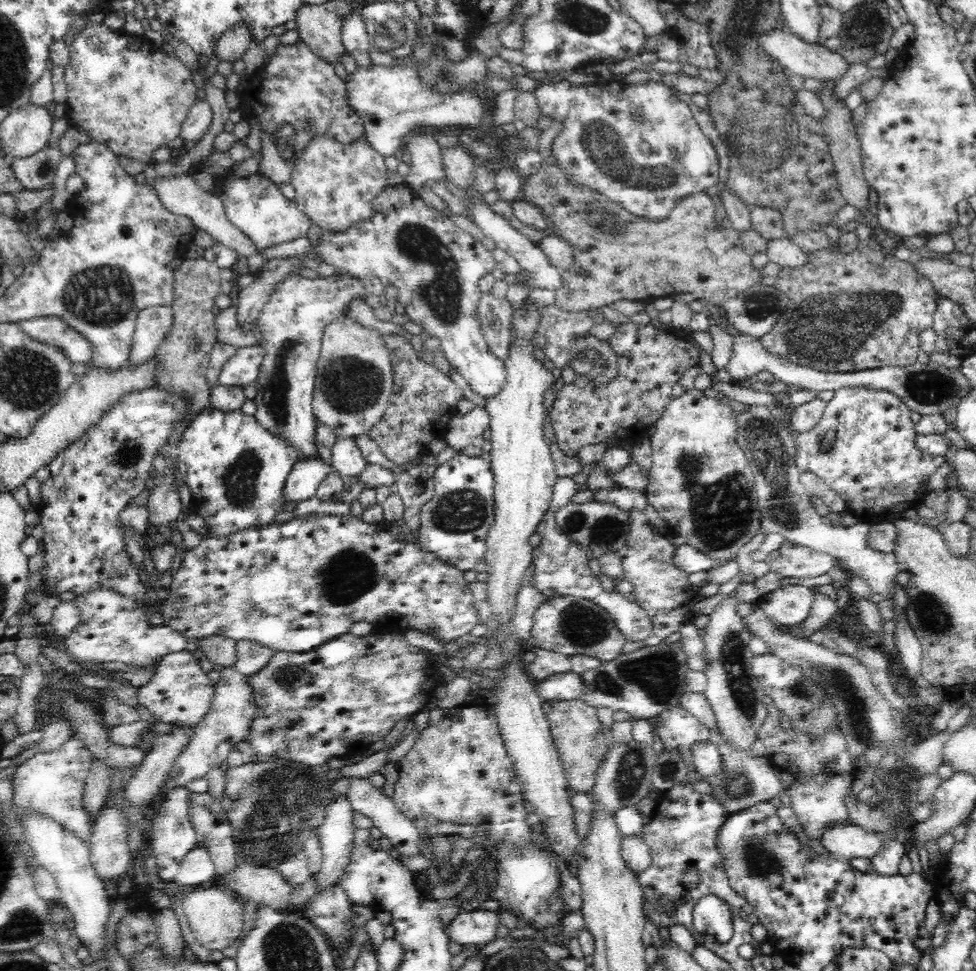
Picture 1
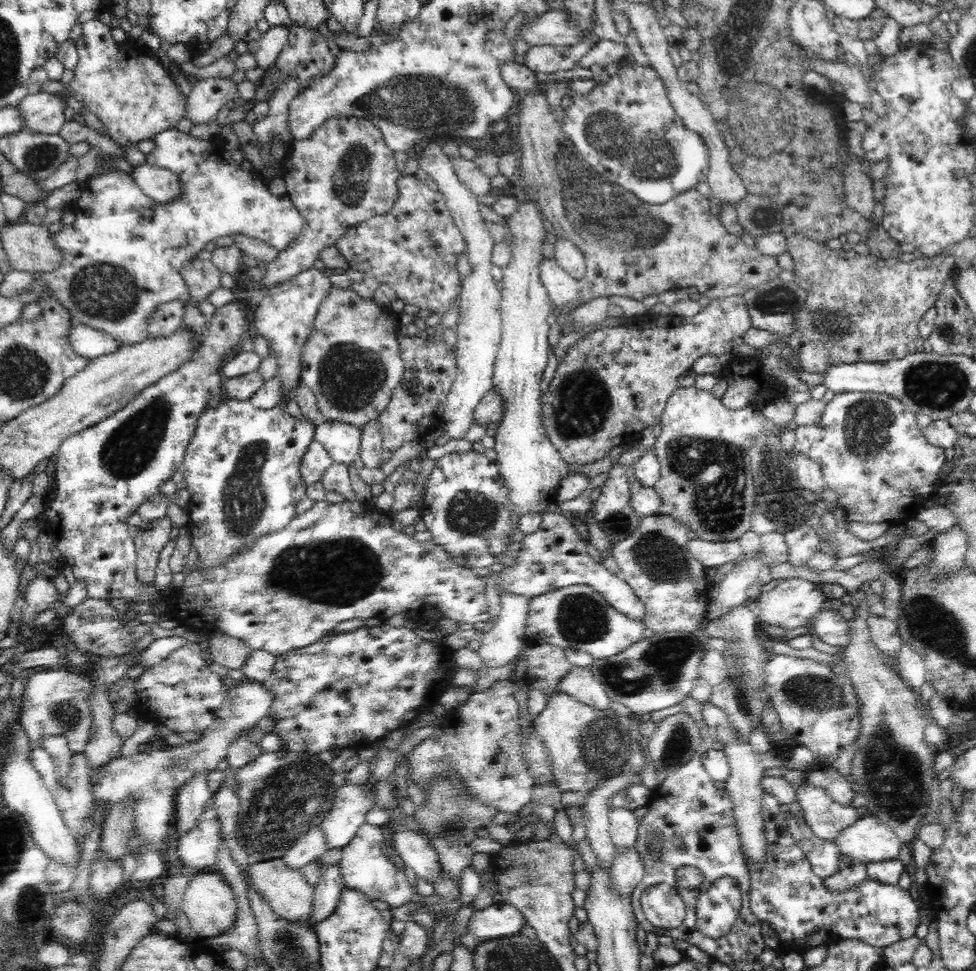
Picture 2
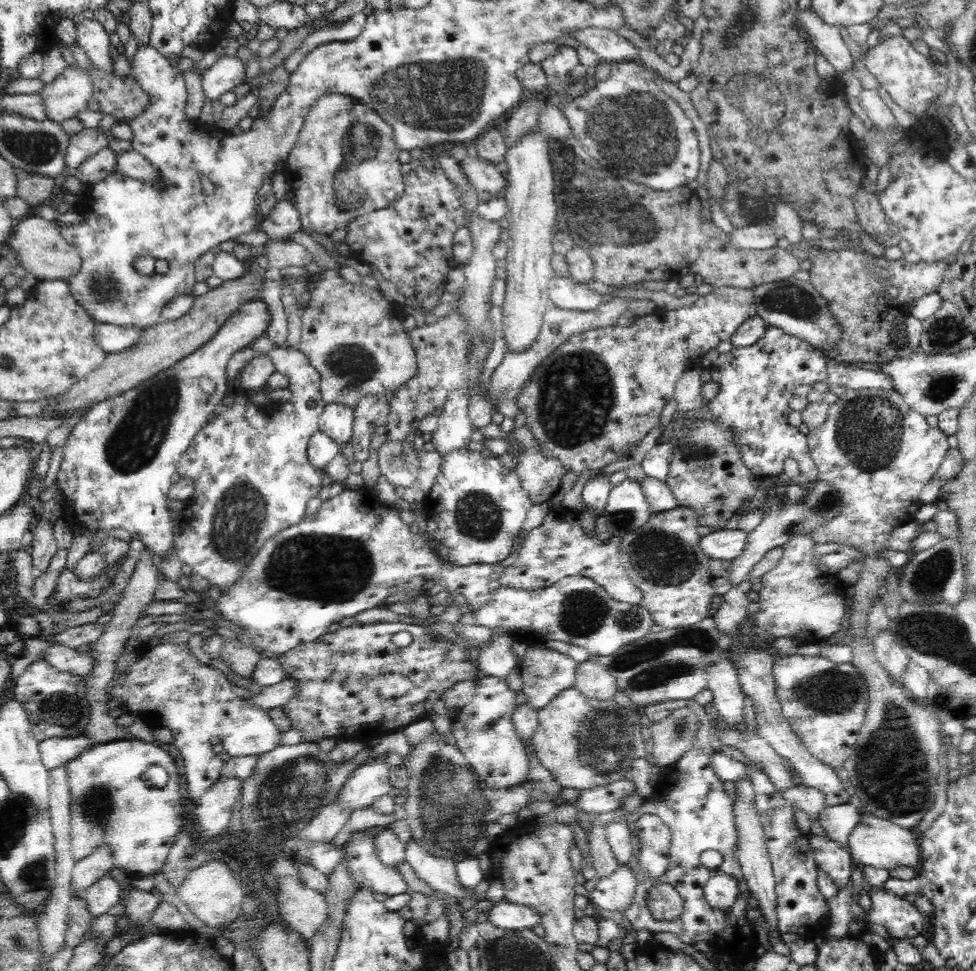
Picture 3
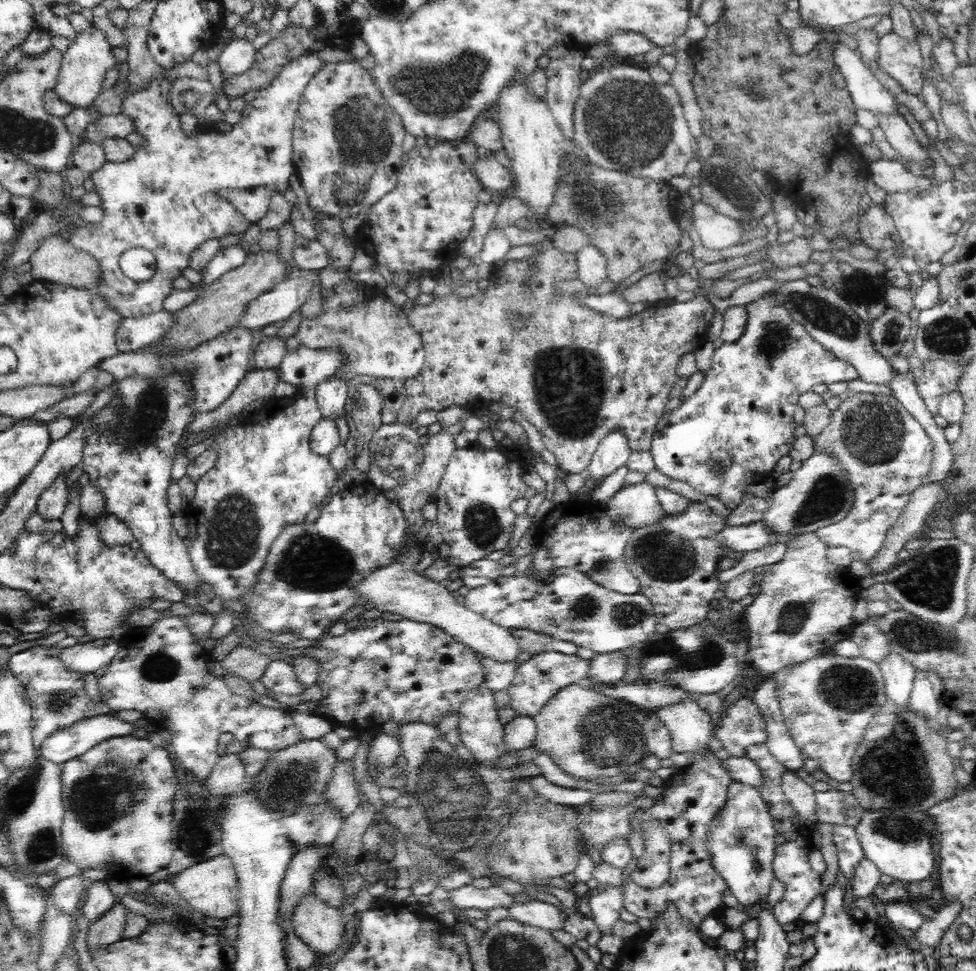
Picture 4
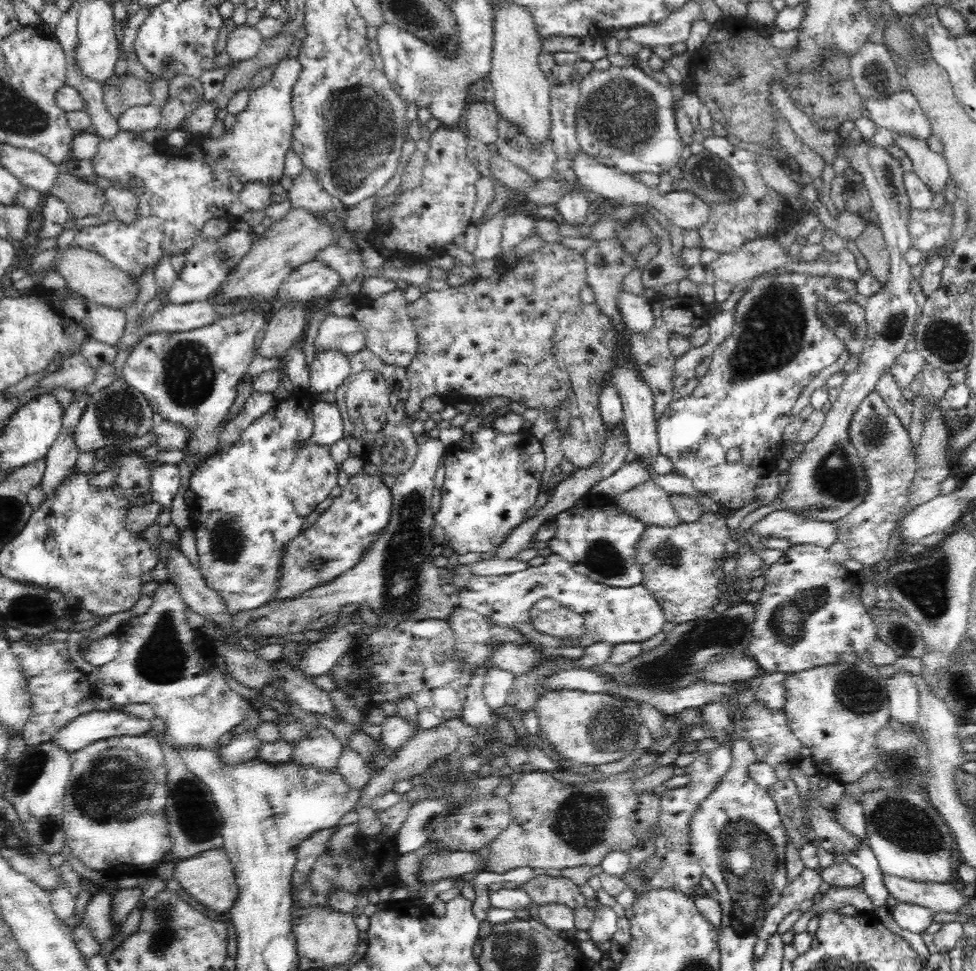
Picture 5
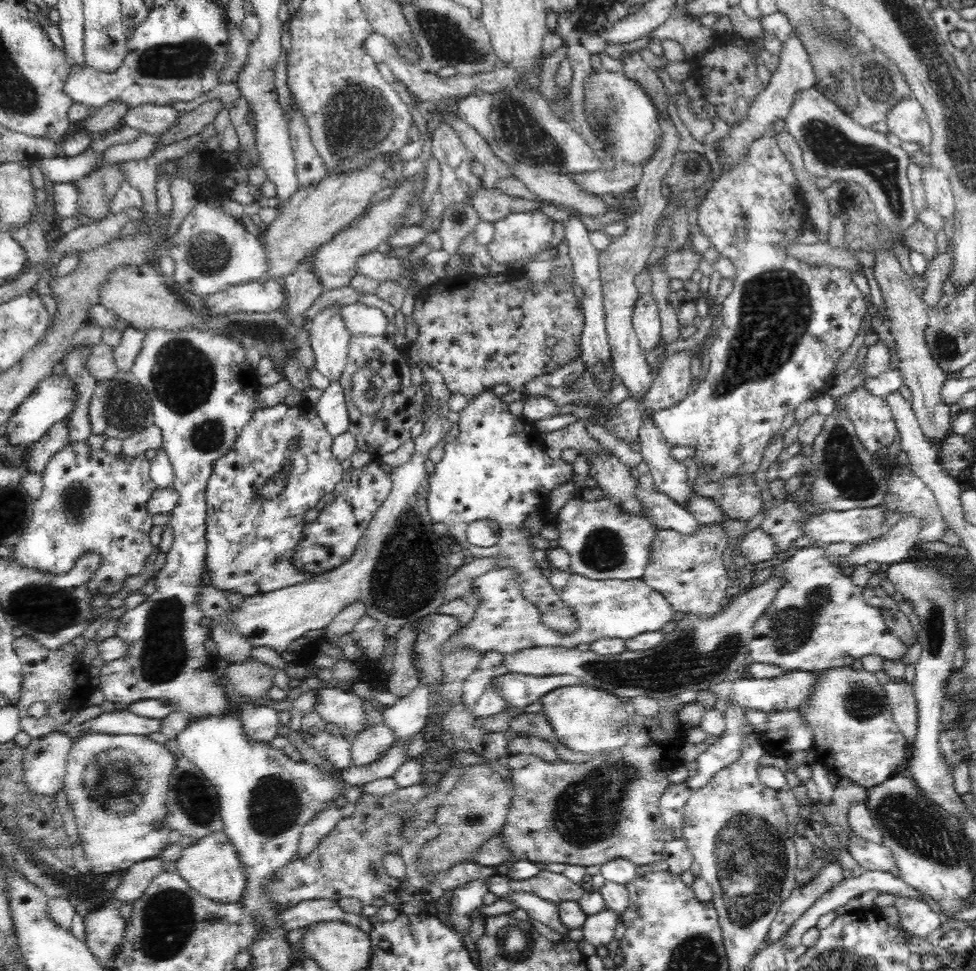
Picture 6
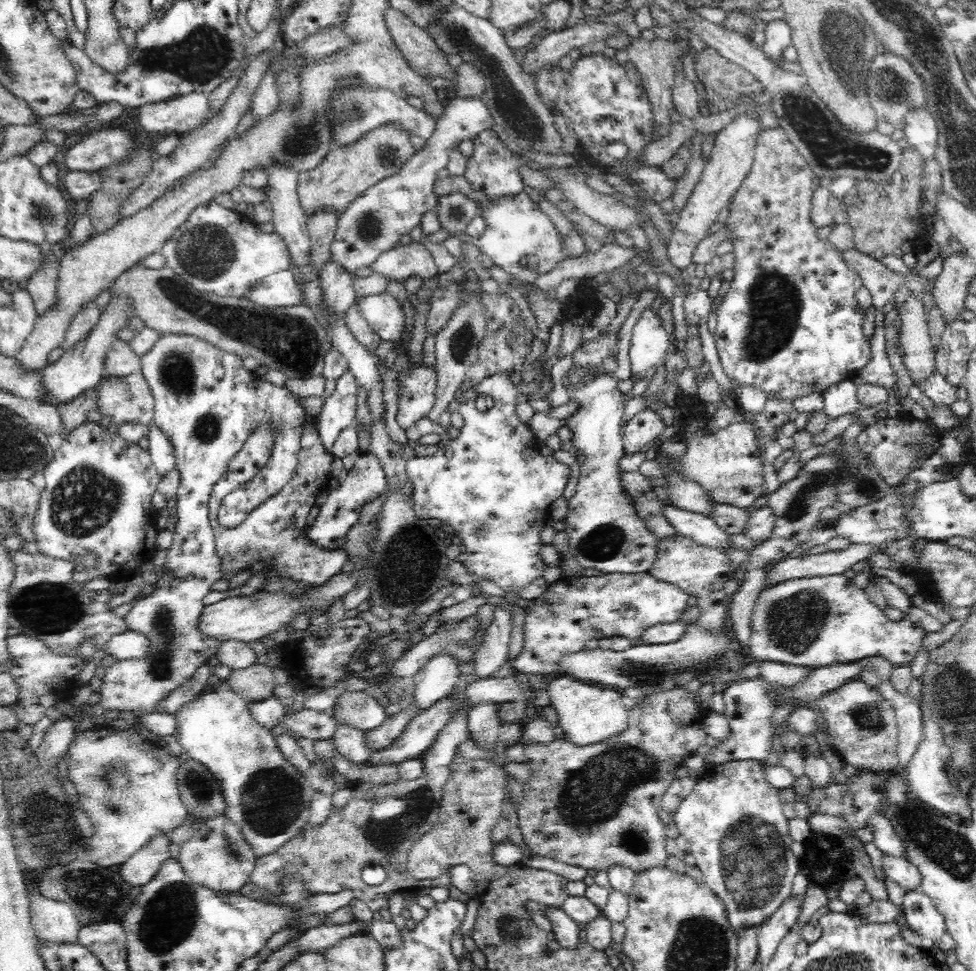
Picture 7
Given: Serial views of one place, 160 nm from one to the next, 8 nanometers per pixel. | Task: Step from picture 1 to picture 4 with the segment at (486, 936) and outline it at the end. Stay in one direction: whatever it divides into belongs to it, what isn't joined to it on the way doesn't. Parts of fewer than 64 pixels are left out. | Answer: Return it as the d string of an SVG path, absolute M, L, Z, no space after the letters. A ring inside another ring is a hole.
M531 900L524 903L514 903L509 908L509 919L525 924L528 927L544 930L562 930L566 919L554 904Z

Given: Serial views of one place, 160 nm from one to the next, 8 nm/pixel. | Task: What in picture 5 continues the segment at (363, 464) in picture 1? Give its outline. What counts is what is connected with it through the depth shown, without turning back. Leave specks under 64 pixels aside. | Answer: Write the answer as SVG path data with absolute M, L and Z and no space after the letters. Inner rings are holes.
M337 350L315 354L310 367L310 384L306 390L308 394L324 396L335 394L351 371L350 358Z

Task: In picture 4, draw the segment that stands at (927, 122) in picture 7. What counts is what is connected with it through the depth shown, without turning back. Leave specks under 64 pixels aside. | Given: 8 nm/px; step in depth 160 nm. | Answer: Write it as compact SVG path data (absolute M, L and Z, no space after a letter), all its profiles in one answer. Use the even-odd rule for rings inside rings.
M834 43L834 63L841 71L854 105L875 115L898 115L897 98L886 89L861 62L857 52L844 43Z

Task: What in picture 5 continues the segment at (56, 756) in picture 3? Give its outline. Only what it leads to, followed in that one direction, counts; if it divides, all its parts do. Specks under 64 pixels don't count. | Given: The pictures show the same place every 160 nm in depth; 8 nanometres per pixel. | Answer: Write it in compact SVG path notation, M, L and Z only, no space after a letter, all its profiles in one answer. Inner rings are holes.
M122 710L94 711L77 716L70 724L60 728L51 740L58 747L73 753L97 740L113 736L142 736L151 732L151 728L149 720Z

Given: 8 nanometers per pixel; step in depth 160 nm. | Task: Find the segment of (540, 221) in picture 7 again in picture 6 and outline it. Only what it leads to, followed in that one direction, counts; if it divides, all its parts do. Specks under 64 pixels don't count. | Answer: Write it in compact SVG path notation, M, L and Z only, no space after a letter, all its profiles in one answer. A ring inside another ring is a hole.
M540 209L530 212L515 212L497 220L494 223L495 235L487 244L489 255L496 263L504 265L514 264L514 262L522 262L525 265L532 262L550 244L554 222L550 216L542 213Z

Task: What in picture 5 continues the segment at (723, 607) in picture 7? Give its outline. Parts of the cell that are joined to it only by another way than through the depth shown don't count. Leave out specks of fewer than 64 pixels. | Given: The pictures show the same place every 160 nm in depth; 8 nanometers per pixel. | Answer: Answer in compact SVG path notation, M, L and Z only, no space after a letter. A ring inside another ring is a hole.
M705 511L694 521L675 528L648 526L636 545L635 563L643 573L642 585L662 606L668 623L689 623L701 619L719 604L723 580L718 562L729 542L729 530L724 514Z

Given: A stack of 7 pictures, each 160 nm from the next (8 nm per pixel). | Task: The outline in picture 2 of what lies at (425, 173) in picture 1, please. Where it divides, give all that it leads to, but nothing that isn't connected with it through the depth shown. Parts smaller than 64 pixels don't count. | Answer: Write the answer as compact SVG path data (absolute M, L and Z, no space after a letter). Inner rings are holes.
M437 141L430 142L418 159L419 168L424 170L428 176L433 178L438 185L439 191L444 194L445 202L452 211L452 216L456 226L460 229L467 246L468 262L472 267L472 272L463 278L461 307L457 319L458 330L456 330L457 341L457 375L453 386L445 400L445 407L441 414L441 425L445 434L450 438L464 438L467 430L472 424L472 412L480 402L485 392L491 390L491 381L493 380L493 368L497 357L497 352L501 342L501 291L496 287L496 281L492 277L492 250L495 242L486 229L486 223L480 213L480 198L476 197L456 176L456 171L452 166L452 159L443 151L443 148Z

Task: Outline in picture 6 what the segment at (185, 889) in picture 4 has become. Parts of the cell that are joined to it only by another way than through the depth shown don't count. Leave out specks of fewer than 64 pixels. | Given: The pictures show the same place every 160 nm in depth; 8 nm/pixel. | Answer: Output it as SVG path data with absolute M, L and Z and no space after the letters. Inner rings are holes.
M223 830L207 834L203 839L183 848L176 864L178 874L203 898L216 903L238 903L241 900L246 888L246 875L243 874L242 863Z

